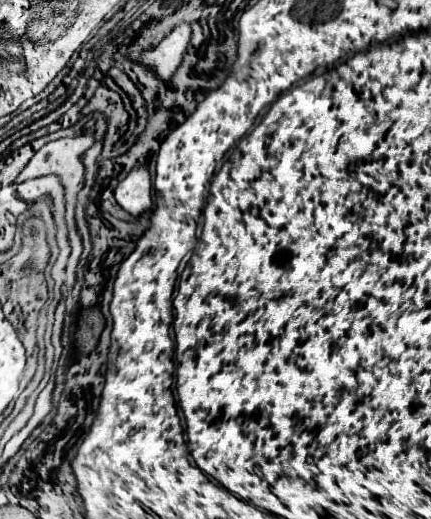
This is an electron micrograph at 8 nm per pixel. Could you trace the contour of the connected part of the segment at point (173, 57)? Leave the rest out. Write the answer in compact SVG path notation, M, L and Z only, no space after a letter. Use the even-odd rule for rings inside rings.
M181 23L157 47L135 51L129 55L129 59L149 69L159 81L167 83L183 63L183 55L187 53L189 41L191 41L191 27L189 23Z

